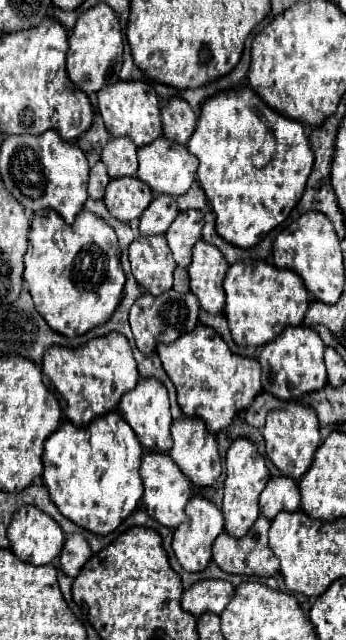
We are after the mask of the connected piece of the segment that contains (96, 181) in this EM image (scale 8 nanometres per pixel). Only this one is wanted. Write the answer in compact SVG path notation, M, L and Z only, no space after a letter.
M96 162L92 168L90 168L90 186L88 186L88 194L90 198L98 200L104 196L104 190L110 182L110 176L106 172L106 166L102 162Z

